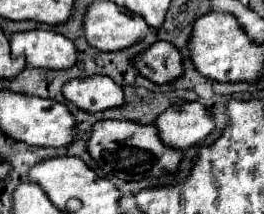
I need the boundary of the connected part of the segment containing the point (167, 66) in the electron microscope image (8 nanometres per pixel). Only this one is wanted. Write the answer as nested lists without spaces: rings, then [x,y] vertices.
[[[156,41],[132,59],[138,69],[152,83],[168,83],[182,75],[182,55],[168,41]]]

